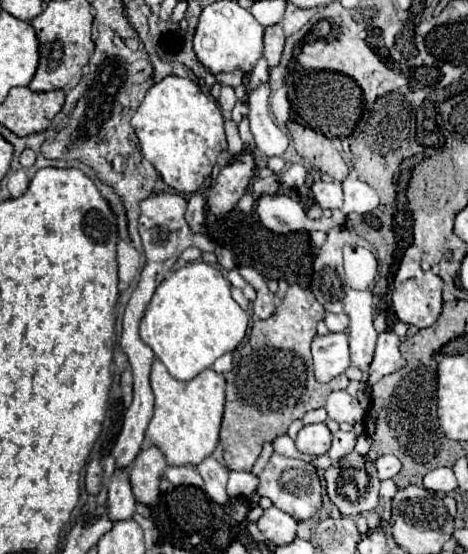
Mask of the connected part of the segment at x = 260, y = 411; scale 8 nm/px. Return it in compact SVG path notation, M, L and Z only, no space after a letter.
M290 285L276 313L270 319L254 321L248 343L232 353L234 365L226 375L226 409L220 431L228 469L250 471L264 441L286 433L290 423L302 419L308 411L324 407L332 391L346 389L346 375L340 375L332 383L318 383L312 371L310 343L316 337L316 325L324 319L324 313L312 291Z

